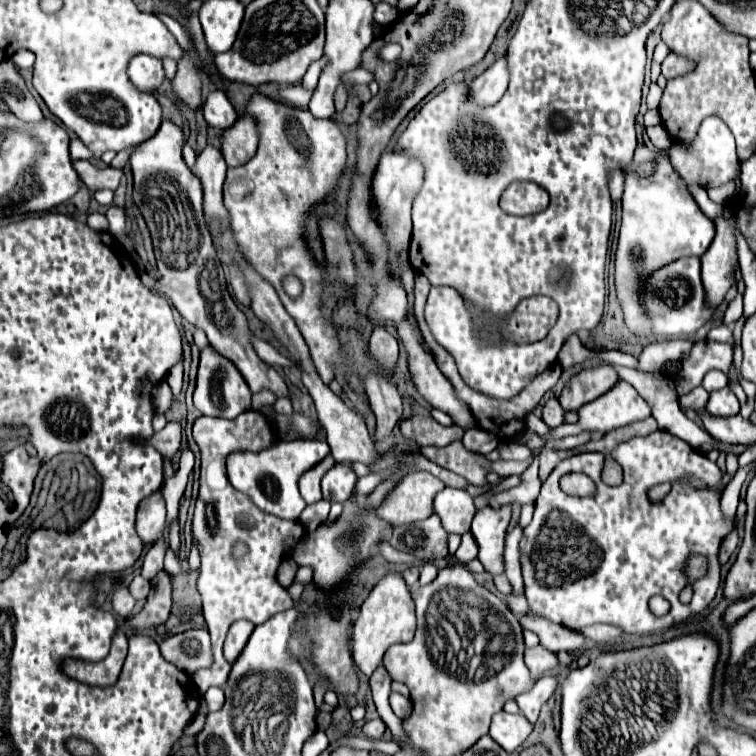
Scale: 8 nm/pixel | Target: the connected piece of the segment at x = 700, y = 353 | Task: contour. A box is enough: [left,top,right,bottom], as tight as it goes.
[675,338,733,396]

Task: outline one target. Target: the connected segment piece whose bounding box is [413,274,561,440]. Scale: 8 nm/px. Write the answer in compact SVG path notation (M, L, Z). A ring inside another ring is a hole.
M415 274L415 302L413 302L413 310L415 310L415 318L417 318L417 322L419 322L421 334L423 334L425 342L431 346L431 350L433 350L433 354L435 354L435 358L437 358L439 370L451 380L451 384L455 386L457 396L469 406L469 410L473 412L475 422L477 422L479 428L483 428L483 430L487 430L487 432L499 436L501 440L503 440L503 438L505 438L505 440L515 438L515 436L521 434L523 428L525 428L525 416L539 404L539 400L543 398L543 394L545 394L547 390L551 390L551 386L557 384L557 380L559 380L559 376L561 376L561 366L559 366L559 364L557 364L557 366L553 364L551 368L543 370L541 374L537 374L537 378L533 378L533 382L531 382L529 386L525 386L525 390L521 390L521 394L517 394L517 396L513 396L513 398L509 398L509 400L489 398L487 394L481 394L481 392L473 390L471 386L467 386L467 384L463 382L463 378L461 378L459 372L457 372L457 366L455 366L453 356L451 356L443 346L437 346L437 340L433 338L431 330L427 328L427 322L425 322L425 316L423 316L423 314L425 314L425 298L427 298L429 290L431 290L431 284L427 282L427 278L421 276L421 274Z

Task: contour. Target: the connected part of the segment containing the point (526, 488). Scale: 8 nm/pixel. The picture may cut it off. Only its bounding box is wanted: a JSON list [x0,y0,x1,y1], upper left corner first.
[483,456,541,508]

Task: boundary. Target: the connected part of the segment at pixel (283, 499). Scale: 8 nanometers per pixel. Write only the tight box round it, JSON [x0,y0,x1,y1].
[227,440,329,520]

